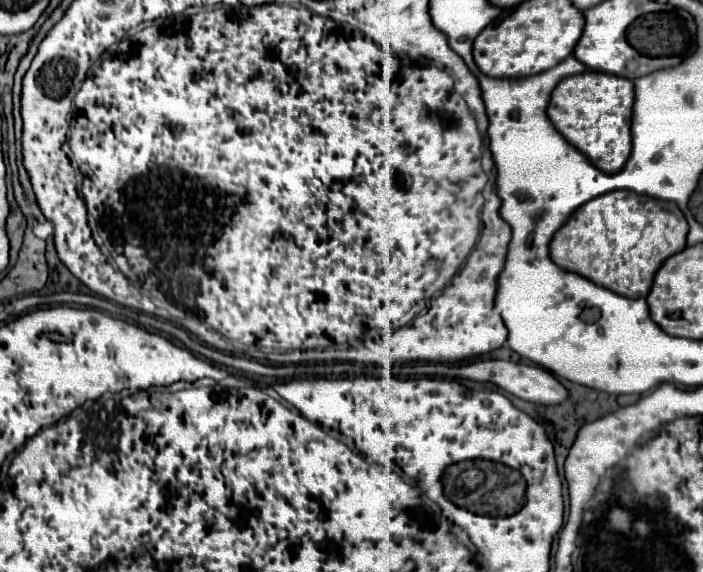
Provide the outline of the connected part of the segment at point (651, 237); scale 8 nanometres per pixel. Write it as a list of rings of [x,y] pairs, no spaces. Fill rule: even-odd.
[[[615,190],[579,206],[549,244],[551,260],[627,298],[645,298],[657,268],[685,248],[687,220],[673,202]],[[553,250],[553,252],[551,252]]]

